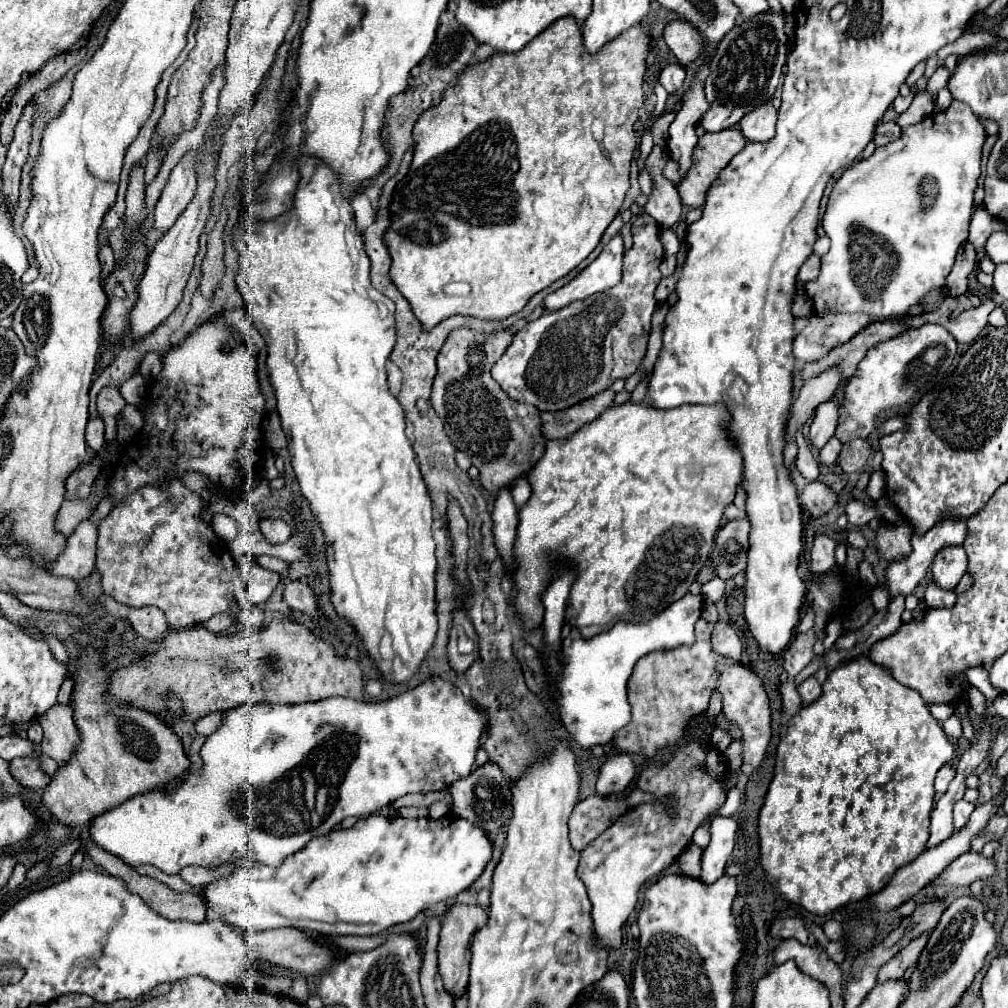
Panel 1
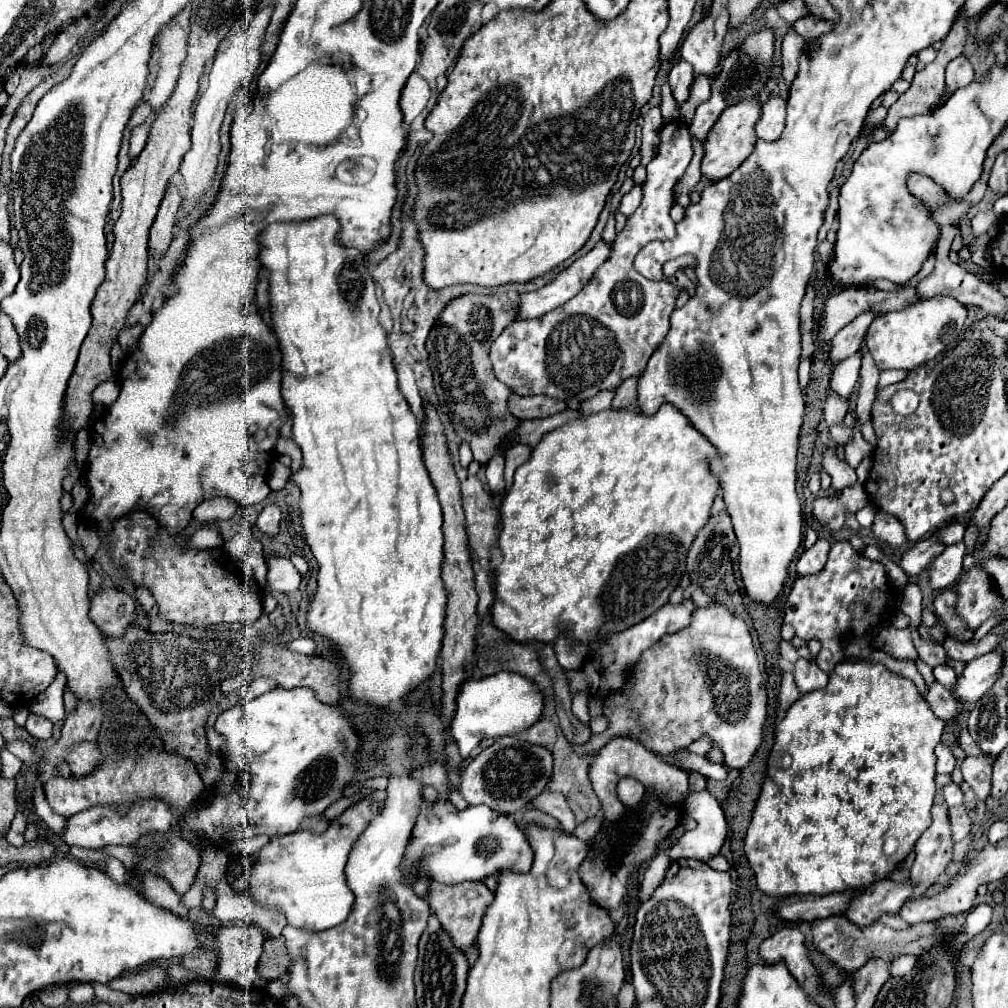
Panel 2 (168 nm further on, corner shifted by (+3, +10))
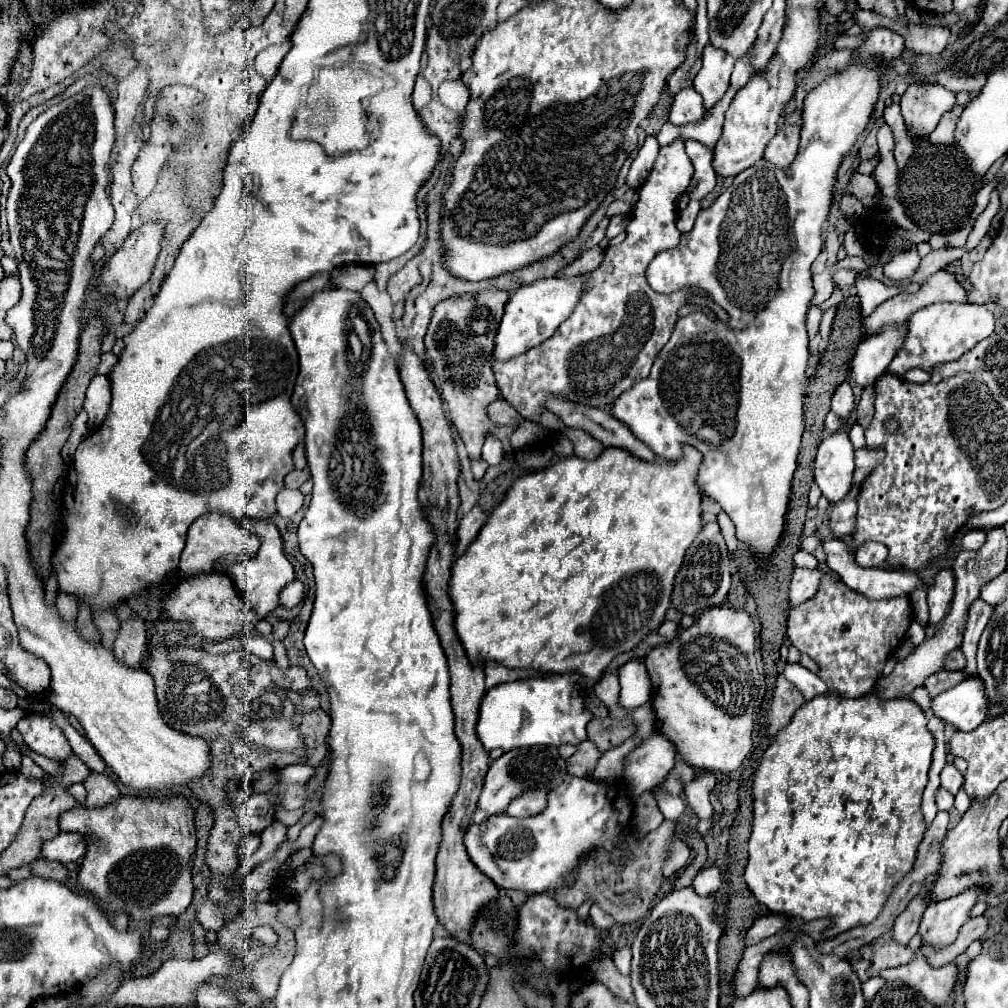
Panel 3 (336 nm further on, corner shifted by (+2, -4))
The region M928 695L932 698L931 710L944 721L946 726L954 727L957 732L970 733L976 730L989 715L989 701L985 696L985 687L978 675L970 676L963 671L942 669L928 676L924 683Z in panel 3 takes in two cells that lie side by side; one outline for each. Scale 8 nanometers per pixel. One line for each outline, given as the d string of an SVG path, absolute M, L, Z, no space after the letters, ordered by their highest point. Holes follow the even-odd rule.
M942 669L939 672L935 672L934 674L928 676L924 683L924 687L926 688L928 695L931 698L938 696L941 692L945 692L945 690L949 690L949 688L954 688L963 680L970 679L970 674L966 674L963 671L949 671L946 669Z
M974 675L932 698L931 710L946 726L970 733L990 718L988 703L982 679Z

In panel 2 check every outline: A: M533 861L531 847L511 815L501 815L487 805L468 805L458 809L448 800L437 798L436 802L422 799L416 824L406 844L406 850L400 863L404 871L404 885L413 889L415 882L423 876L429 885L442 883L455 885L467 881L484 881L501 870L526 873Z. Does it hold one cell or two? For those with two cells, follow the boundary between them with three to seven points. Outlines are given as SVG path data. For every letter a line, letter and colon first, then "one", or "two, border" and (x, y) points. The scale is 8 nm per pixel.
A: one

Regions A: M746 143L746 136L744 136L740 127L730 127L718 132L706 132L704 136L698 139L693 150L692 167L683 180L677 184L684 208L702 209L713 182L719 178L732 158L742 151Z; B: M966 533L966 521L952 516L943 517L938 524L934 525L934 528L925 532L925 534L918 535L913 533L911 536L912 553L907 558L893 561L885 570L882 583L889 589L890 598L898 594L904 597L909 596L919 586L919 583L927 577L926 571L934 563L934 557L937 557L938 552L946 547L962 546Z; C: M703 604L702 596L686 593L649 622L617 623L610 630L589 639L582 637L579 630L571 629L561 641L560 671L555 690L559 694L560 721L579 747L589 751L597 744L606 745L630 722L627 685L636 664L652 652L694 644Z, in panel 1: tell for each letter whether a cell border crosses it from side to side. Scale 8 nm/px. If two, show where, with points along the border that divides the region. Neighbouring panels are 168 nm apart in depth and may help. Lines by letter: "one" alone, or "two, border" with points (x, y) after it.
A: one
B: one
C: one

